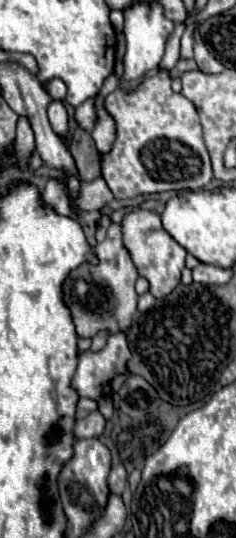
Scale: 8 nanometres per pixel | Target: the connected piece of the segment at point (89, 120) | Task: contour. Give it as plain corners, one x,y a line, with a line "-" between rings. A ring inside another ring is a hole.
95,96
75,108
75,118
77,118
79,126
83,126
83,129
90,133
92,132
96,124

